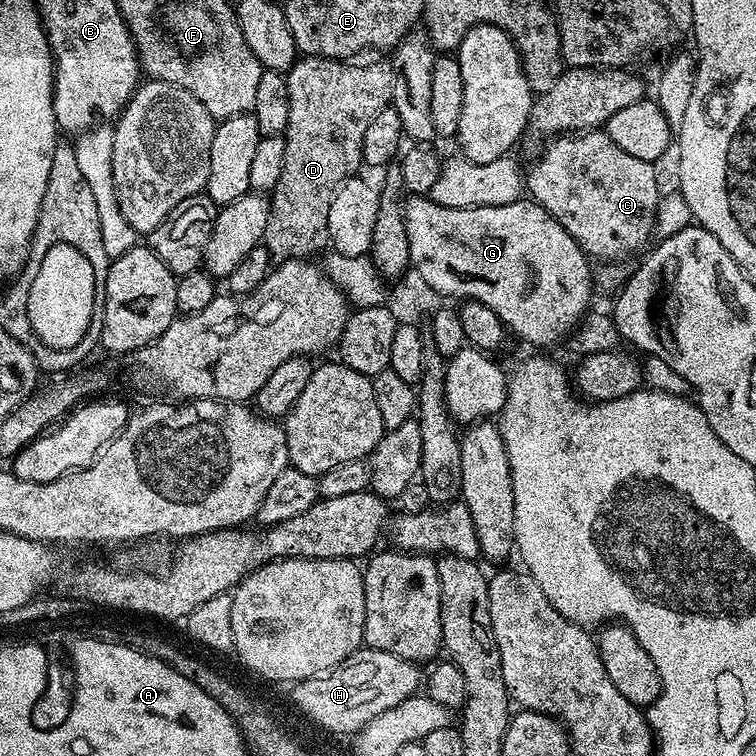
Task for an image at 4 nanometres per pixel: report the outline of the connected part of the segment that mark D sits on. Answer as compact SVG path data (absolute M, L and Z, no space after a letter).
M301 55L286 75L290 90L290 122L283 134L286 162L282 162L282 178L278 178L276 187L270 193L266 234L262 241L269 257L276 262L306 260L315 257L315 252L323 253L329 247L328 223L332 200L340 185L355 177L356 167L361 167L364 158L362 138L366 138L366 126L370 126L376 115L392 103L389 84L380 76L343 68L326 56Z

